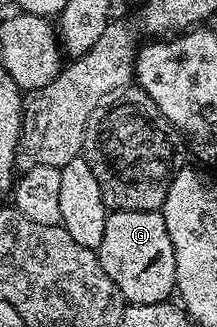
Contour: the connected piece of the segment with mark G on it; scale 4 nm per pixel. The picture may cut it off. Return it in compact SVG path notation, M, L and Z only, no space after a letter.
M112 211L106 221L106 233L102 233L98 254L102 269L106 269L106 277L114 281L125 304L154 305L173 298L176 291L174 245L170 241L170 233L166 233L166 221L160 211Z

